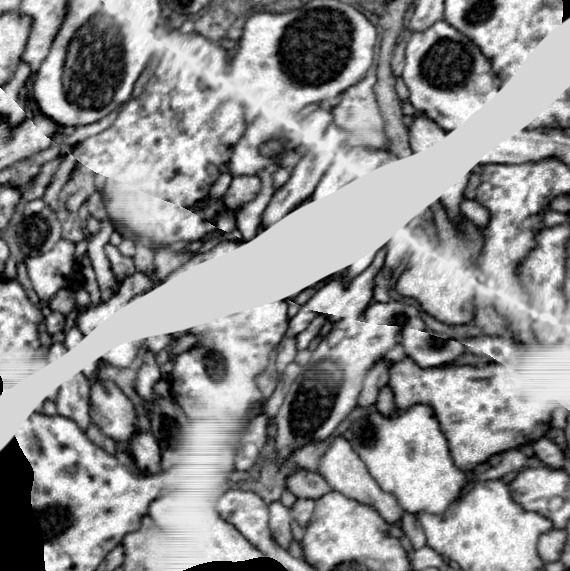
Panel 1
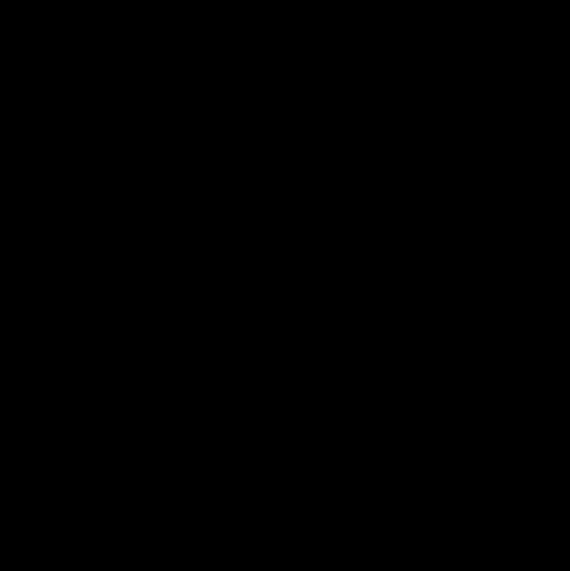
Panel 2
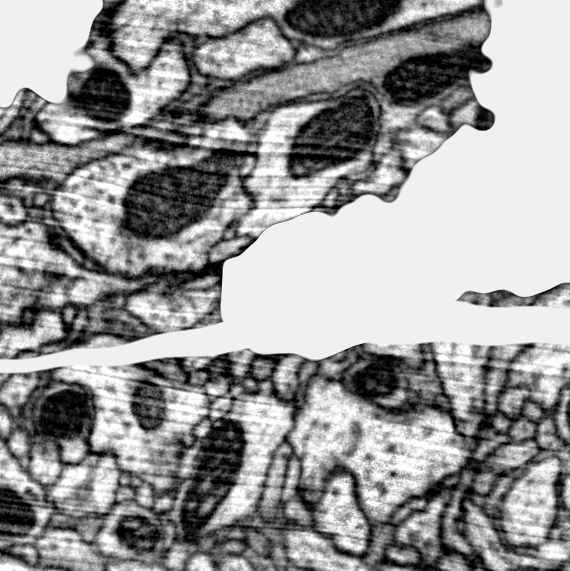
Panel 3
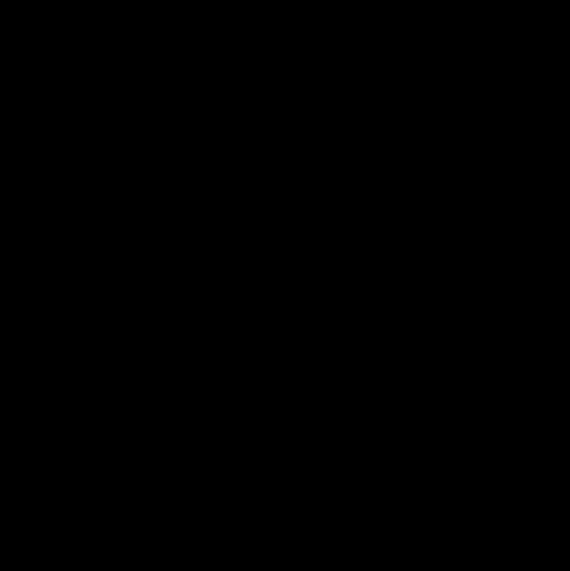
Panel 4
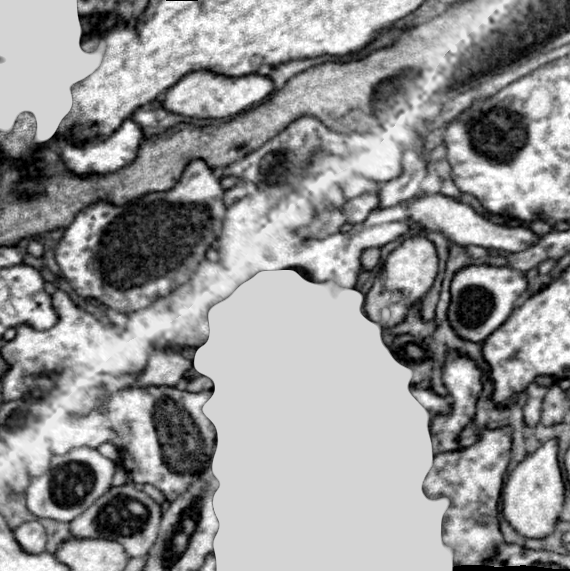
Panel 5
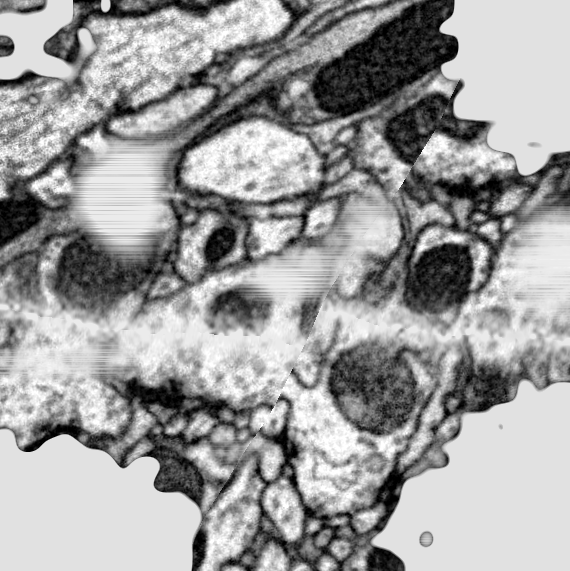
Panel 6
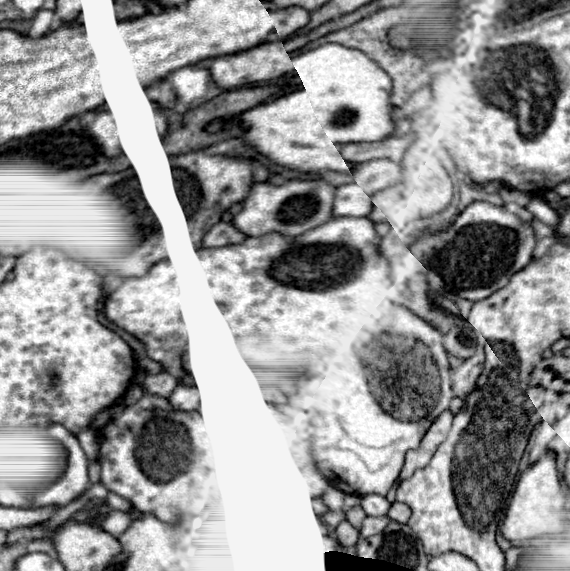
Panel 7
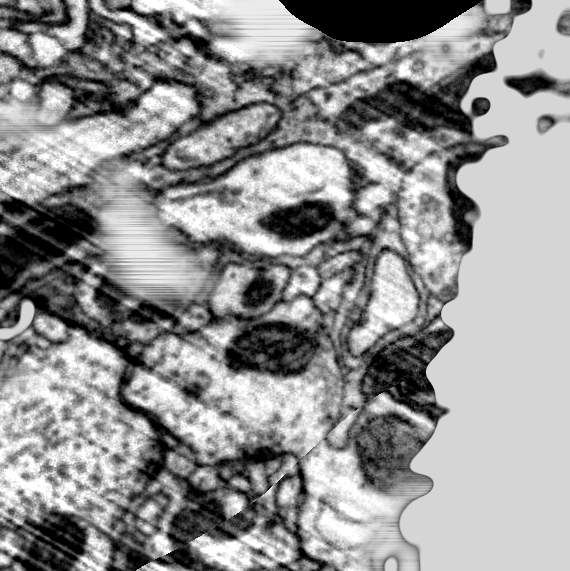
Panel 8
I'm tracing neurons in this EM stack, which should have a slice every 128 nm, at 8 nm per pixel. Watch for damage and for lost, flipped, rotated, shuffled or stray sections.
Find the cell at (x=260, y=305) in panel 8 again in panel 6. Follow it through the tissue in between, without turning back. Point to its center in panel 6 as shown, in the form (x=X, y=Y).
(x=213, y=242)

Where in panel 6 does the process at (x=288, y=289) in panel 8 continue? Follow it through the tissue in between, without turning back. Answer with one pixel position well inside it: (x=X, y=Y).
(x=266, y=236)

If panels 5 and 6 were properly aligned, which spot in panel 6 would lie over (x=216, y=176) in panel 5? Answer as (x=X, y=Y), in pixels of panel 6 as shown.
(x=174, y=186)

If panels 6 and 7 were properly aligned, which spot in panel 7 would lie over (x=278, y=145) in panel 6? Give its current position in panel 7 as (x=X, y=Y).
(x=365, y=83)

